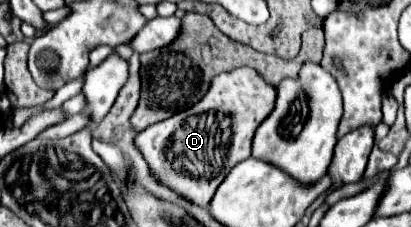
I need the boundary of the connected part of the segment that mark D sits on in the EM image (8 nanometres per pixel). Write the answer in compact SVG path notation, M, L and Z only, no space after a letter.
M238 67L228 73L212 77L208 93L198 103L172 115L170 119L164 119L144 129L136 137L136 145L140 147L142 155L146 157L146 161L150 163L150 167L164 185L182 193L186 199L194 201L196 205L208 207L210 199L214 197L218 185L224 181L228 171L252 155L252 137L256 133L256 127L272 113L274 101L276 101L276 87L268 85L268 81L264 81L256 69Z

